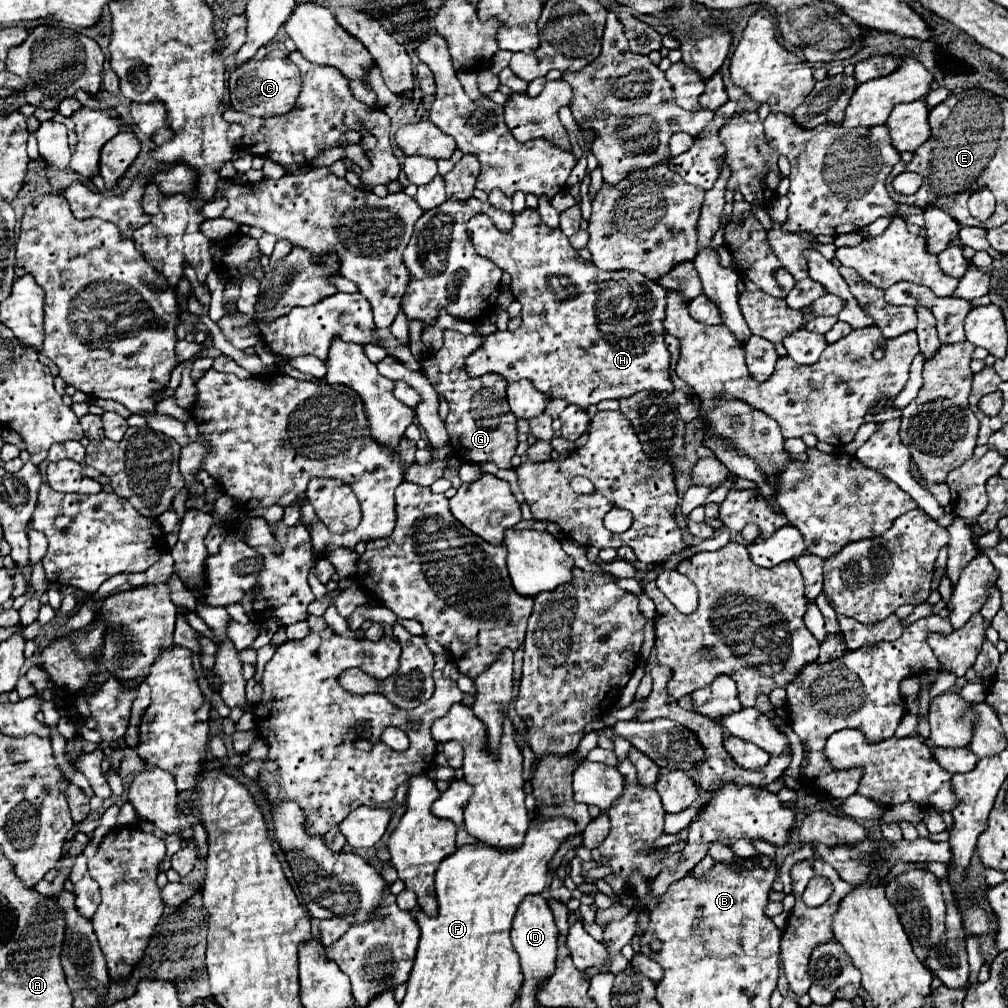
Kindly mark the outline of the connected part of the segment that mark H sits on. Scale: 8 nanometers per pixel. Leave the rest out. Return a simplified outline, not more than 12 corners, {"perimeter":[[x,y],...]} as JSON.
{"perimeter":[[533,209],[467,223],[517,331],[465,359],[581,409],[673,393],[667,291]]}

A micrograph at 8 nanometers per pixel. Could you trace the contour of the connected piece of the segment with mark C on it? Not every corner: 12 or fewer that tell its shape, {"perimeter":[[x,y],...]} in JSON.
{"perimeter":[[287,53],[237,67],[231,107],[255,117],[289,113],[301,75]]}

